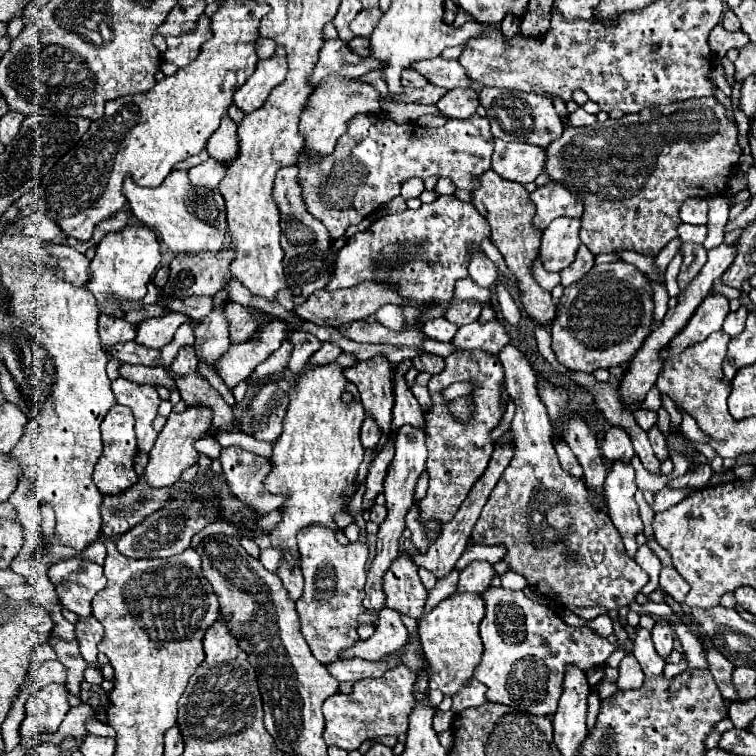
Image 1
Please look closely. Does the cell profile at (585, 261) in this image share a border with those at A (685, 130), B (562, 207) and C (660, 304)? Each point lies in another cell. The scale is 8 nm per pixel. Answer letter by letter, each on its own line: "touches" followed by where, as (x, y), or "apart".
A: touches (588, 249)
B: apart
C: apart

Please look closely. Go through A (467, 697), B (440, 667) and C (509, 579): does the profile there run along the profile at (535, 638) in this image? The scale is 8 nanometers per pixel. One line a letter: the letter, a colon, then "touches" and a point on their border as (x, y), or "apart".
A: touches (483, 684)
B: touches (479, 634)
C: touches (511, 589)

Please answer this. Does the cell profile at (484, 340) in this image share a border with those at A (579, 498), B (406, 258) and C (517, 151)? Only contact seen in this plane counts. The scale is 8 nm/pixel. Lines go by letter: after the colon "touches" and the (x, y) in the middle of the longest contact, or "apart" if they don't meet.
A: touches (502, 348)
B: apart
C: apart

